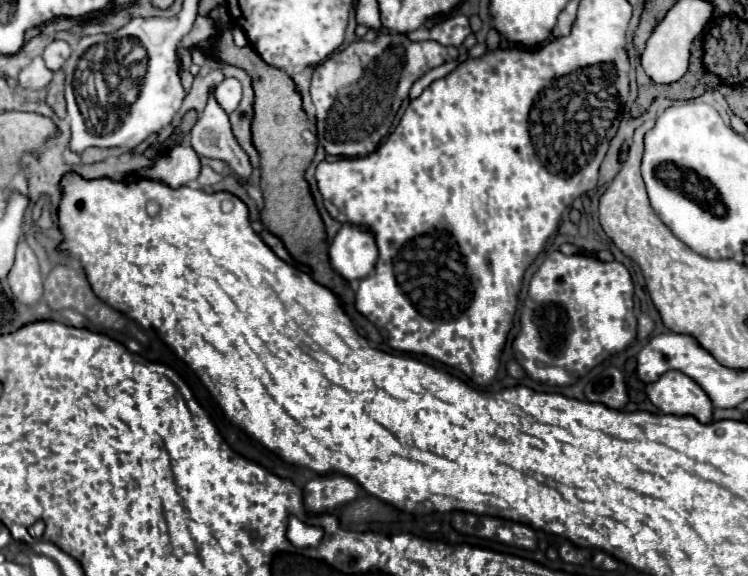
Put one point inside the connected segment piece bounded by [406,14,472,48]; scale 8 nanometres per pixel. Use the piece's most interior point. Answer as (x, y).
(452, 31)

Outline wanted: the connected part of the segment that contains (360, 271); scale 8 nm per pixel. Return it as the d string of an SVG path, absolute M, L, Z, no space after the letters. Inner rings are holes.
M344 224L330 244L328 258L334 272L352 282L366 278L374 270L378 250L372 234L360 230L360 226Z

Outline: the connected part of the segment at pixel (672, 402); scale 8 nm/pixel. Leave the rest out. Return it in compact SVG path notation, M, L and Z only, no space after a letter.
M668 370L656 382L646 386L646 394L654 406L666 414L688 414L702 424L712 420L712 400L684 372Z

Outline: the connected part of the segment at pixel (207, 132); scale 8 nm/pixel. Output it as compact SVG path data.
M210 88L208 104L190 132L190 146L202 158L220 158L228 162L238 180L244 186L250 184L252 166L230 130L228 114L214 98L214 88Z

